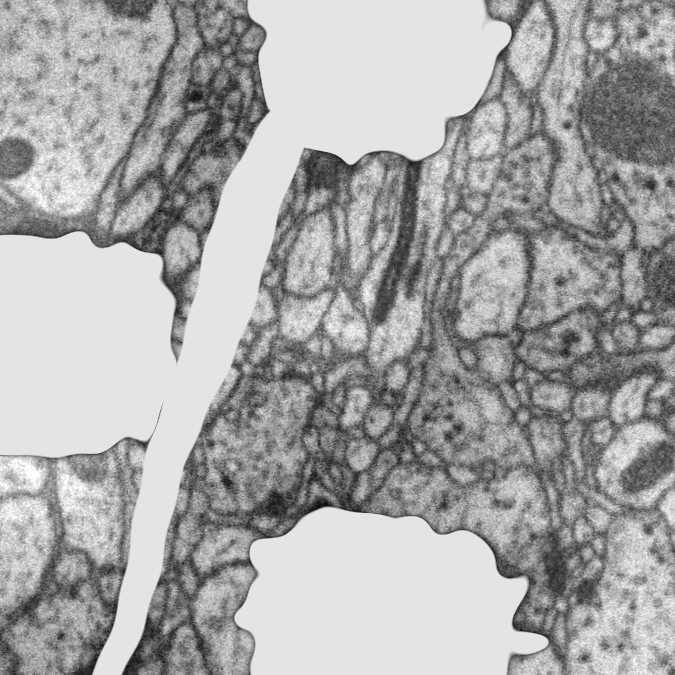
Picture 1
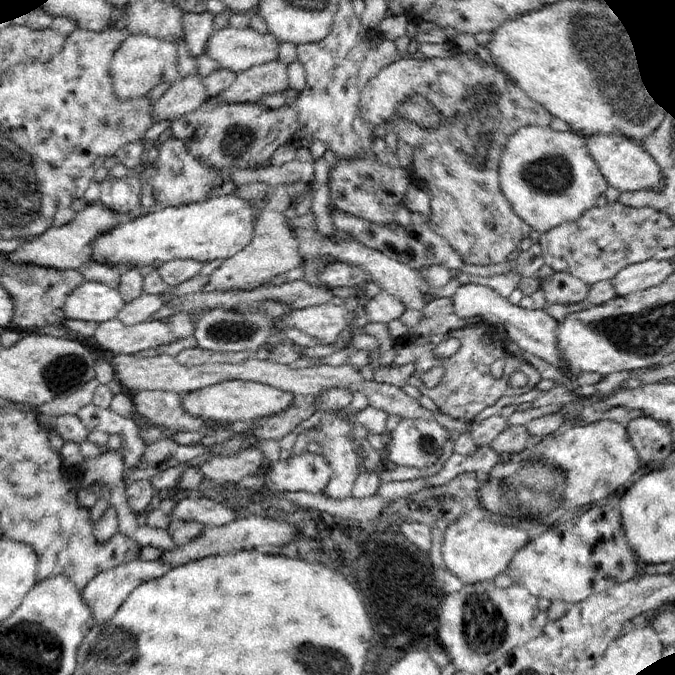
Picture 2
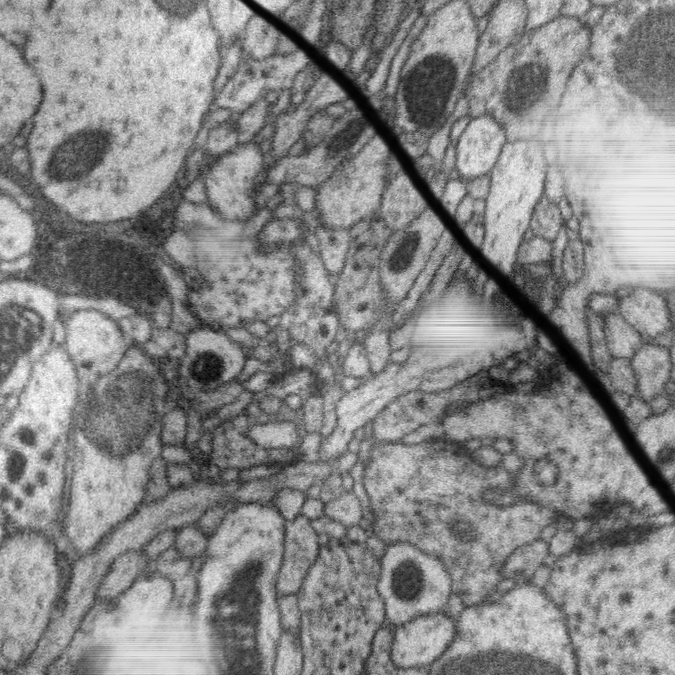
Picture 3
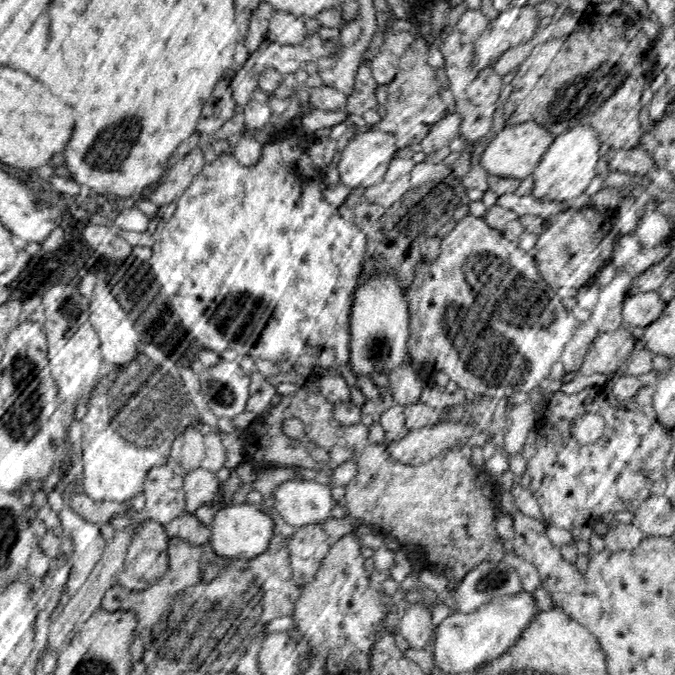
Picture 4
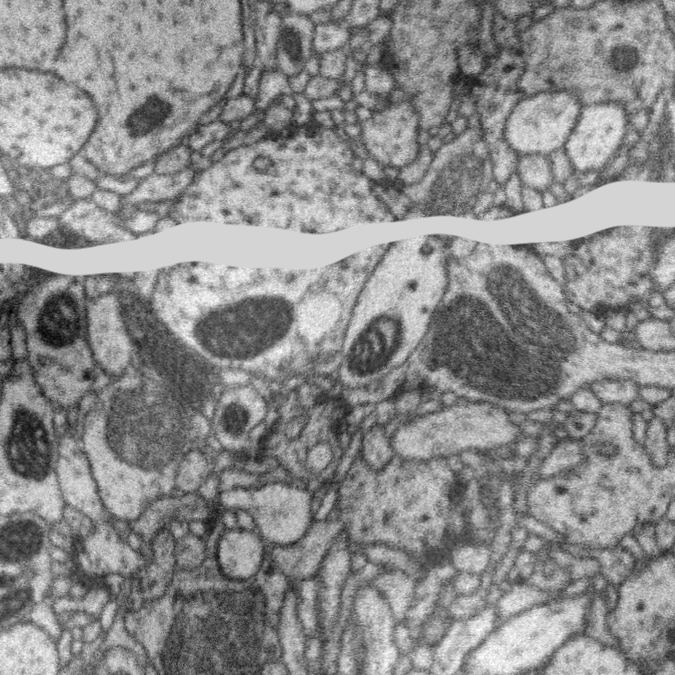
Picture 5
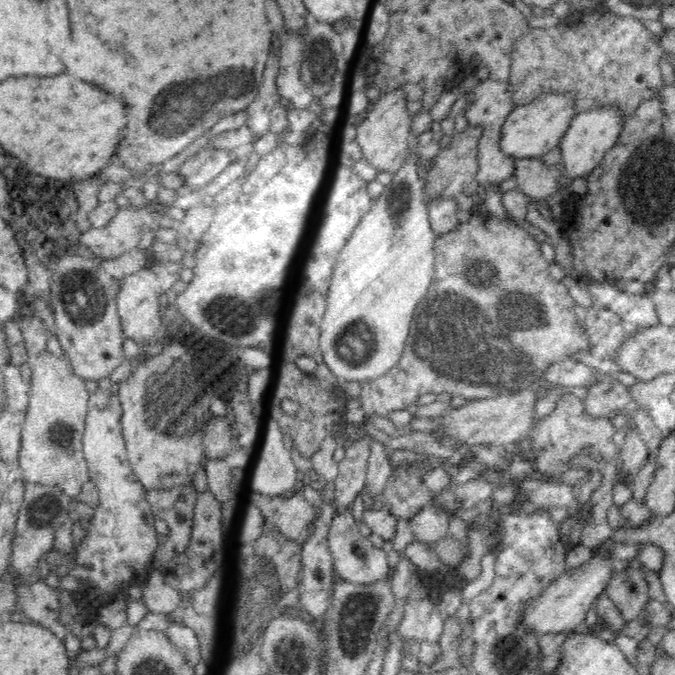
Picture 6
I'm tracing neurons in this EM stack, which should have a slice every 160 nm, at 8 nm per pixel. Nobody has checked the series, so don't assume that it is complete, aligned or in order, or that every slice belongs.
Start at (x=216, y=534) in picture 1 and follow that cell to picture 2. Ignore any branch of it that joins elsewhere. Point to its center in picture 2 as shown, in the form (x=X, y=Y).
(x=533, y=331)

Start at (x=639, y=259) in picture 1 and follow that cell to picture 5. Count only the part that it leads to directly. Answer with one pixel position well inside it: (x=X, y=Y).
(x=611, y=392)

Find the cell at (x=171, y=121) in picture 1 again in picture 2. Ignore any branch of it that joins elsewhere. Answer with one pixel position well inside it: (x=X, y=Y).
(x=106, y=593)

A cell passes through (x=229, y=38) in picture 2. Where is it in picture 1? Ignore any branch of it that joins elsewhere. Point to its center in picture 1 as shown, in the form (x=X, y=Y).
(x=628, y=404)

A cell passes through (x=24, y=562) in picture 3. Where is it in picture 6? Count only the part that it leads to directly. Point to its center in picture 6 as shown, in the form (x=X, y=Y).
(x=22, y=667)

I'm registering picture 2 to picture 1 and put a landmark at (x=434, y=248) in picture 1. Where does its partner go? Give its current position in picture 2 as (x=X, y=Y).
(x=211, y=295)

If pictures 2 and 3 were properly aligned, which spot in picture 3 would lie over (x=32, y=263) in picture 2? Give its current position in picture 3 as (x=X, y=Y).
(x=530, y=96)

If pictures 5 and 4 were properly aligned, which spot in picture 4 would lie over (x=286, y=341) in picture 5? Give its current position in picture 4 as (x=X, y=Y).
(x=278, y=332)

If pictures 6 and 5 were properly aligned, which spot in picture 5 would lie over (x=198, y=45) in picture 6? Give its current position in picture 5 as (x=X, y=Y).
(x=184, y=45)

